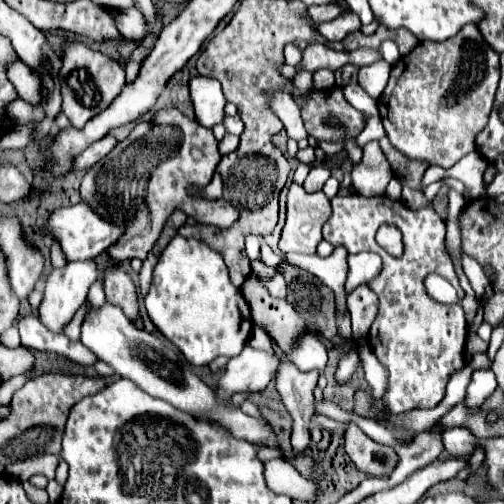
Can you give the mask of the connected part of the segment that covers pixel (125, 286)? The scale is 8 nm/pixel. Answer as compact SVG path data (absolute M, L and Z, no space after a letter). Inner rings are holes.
M110 266L106 270L106 280L104 280L104 290L106 290L106 300L114 306L120 306L124 314L132 320L138 318L138 296L136 288L130 280L128 274L120 266Z

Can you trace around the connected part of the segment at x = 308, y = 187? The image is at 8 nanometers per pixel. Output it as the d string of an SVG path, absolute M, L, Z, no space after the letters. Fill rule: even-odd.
M314 164L310 168L306 182L304 182L304 190L306 192L318 192L318 190L322 190L322 186L328 178L330 178L330 168L324 164Z

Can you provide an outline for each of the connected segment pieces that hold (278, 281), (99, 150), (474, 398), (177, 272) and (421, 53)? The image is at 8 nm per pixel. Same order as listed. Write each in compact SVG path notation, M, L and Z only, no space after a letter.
M274 274L270 280L264 278L264 276L256 276L260 280L260 284L264 284L264 288L272 294L272 296L278 296L278 298L284 298L286 296L286 282L282 276Z
M104 136L102 140L90 144L76 160L74 160L74 168L90 168L92 164L96 164L100 158L104 158L112 148L116 146L116 138L114 136Z
M482 368L472 374L472 382L466 390L466 404L470 410L476 410L496 388L496 374L492 368Z
M174 236L154 268L146 310L152 324L184 354L192 366L208 366L214 358L242 352L252 330L250 306L232 286L222 256L196 238Z
M466 24L456 36L444 42L420 42L410 54L402 56L390 70L390 80L382 92L378 106L386 136L406 156L452 168L462 156L476 150L476 134L486 126L492 112L496 88L500 80L498 54L482 42L476 24Z

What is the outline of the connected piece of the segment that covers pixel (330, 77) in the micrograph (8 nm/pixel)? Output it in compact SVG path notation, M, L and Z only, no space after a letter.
M326 68L316 70L316 72L312 74L312 78L314 78L314 88L316 88L316 90L328 90L328 88L334 86L334 72L330 72L330 70L326 70Z

